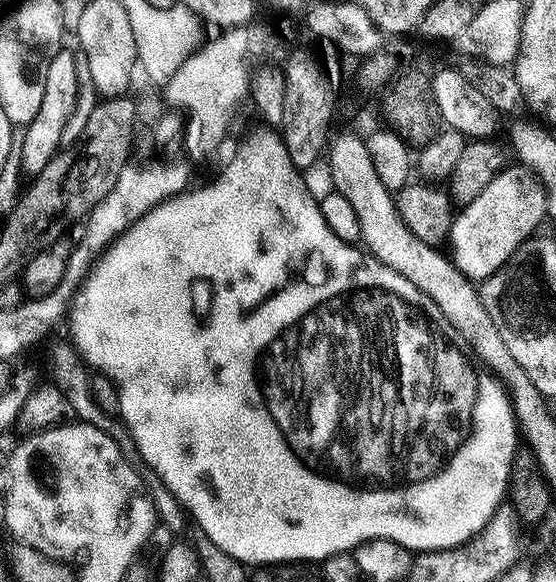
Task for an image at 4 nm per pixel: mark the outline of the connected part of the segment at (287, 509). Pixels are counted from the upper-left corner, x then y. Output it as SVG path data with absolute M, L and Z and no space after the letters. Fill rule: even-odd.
M273 129L264 130L247 136L245 143L238 145L237 152L230 157L229 164L218 179L211 180L206 187L197 187L194 191L186 189L180 195L174 195L172 199L163 200L159 205L151 208L146 215L134 221L101 252L97 262L90 267L89 274L78 287L67 312L67 324L69 323L69 331L73 334L72 346L76 347L77 354L94 372L111 377L111 381L117 386L121 406L119 415L125 426L129 428L141 453L142 464L150 467L158 475L165 488L177 498L178 503L191 516L192 522L201 525L203 532L207 533L219 549L230 554L241 564L249 565L252 559L262 559L260 562L265 565L297 565L305 561L301 559L324 561L332 555L352 552L359 544L372 539L395 541L411 553L449 551L453 547L463 545L468 539L474 539L491 521L491 517L497 512L498 507L502 506L510 490L512 463L519 450L519 432L517 419L513 416L513 404L509 402L509 392L505 390L504 383L488 367L470 354L457 330L449 324L447 317L443 317L439 305L435 305L435 301L431 301L427 293L415 289L415 285L411 285L407 277L395 273L395 269L383 265L360 246L343 242L339 237L335 237L335 233L331 233L331 229L327 229L327 221L323 221L318 200L315 195L313 199L312 193L305 188L304 181L300 179L302 176L295 173L291 157L288 156L283 143L279 141L278 132Z

